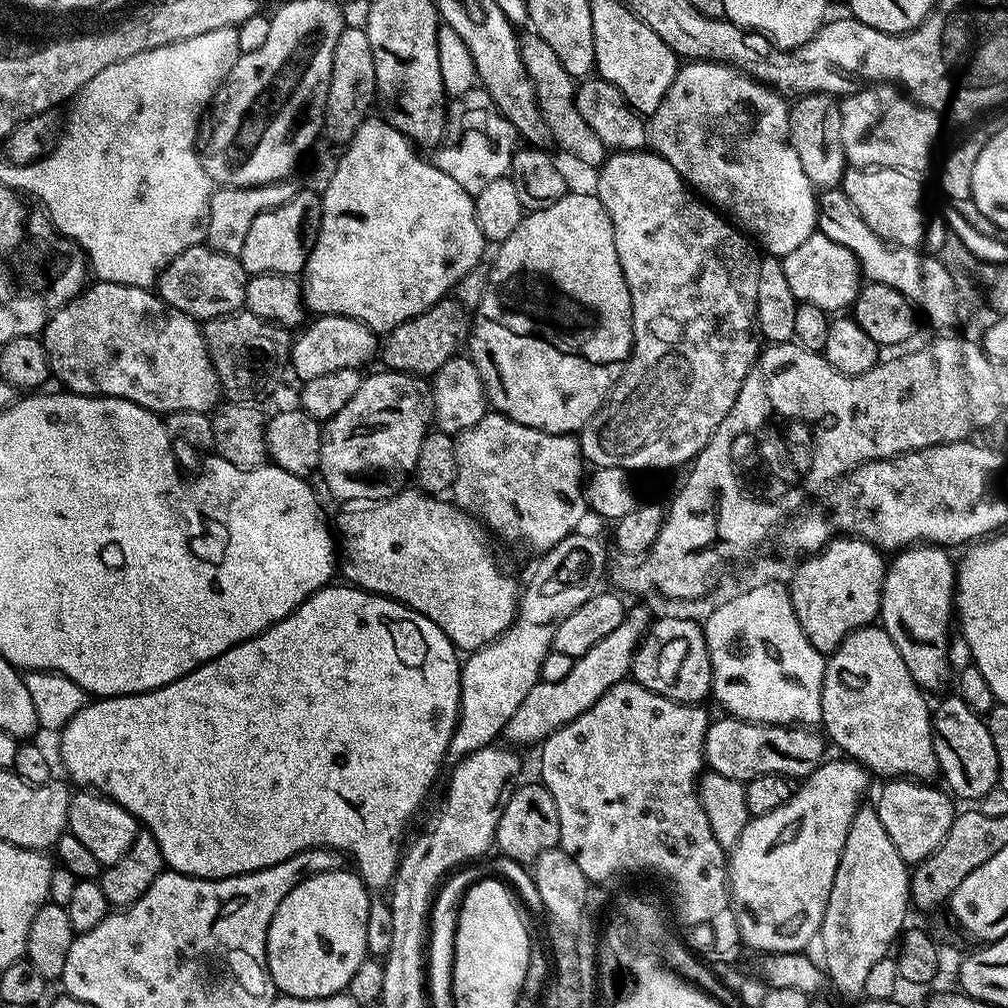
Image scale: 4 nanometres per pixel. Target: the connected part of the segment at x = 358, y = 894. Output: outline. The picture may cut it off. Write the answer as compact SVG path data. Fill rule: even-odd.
M344 871L306 877L274 910L266 934L266 962L277 993L303 1000L341 995L354 978L354 970L369 955L366 914L372 905L370 889L355 871Z

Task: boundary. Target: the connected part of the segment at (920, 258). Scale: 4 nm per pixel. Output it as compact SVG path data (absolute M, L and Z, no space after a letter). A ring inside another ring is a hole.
M829 188L819 193L816 227L819 232L826 234L826 238L830 238L830 242L838 242L854 254L863 275L871 283L894 286L913 306L919 311L921 308L928 315L930 323L944 328L940 330L951 329L948 328L951 324L960 324L967 318L968 308L960 297L960 288L951 270L942 261L936 260L940 258L921 254L914 248L898 248L874 234L874 230L862 222L862 214L854 210L854 202L850 202L840 188Z

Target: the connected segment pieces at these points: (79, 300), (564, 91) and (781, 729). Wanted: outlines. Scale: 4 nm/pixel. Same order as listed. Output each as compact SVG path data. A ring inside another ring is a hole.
M89 283L79 296L67 300L48 319L42 339L50 358L52 376L78 396L117 396L157 414L178 410L211 413L221 403L220 379L204 341L203 327L172 308L155 291L125 284Z
M524 30L519 33L520 53L522 54L522 66L526 66L526 74L530 74L530 82L534 82L536 97L540 102L540 109L544 114L544 120L548 123L548 131L554 137L561 150L569 152L580 164L585 164L593 170L599 169L610 155L609 148L594 134L594 126L586 122L582 116L582 110L576 105L577 81L562 66L558 54L537 32Z
M727 714L721 717L721 720L713 719L706 730L704 762L711 771L726 774L726 778L741 782L753 780L762 774L803 778L809 776L825 759L826 740L819 731L816 733L816 730L804 726L755 724Z

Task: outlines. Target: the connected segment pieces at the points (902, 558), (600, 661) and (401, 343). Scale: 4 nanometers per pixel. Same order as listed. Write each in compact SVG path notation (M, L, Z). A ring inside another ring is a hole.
M909 546L886 564L879 623L890 634L906 670L921 690L936 688L948 672L948 619L954 616L957 565L940 546Z
M629 607L622 622L618 622L618 627L612 633L597 640L594 646L590 646L590 650L586 650L586 654L573 659L570 674L566 674L562 682L537 682L534 685L530 694L522 698L522 706L518 706L518 710L514 710L514 714L506 722L503 739L508 739L507 743L512 746L539 745L550 734L554 734L554 730L574 722L574 718L590 710L590 706L594 706L594 702L598 702L598 698L602 698L606 690L629 679L636 647L648 632L653 619L653 613L648 613L646 609Z
M447 296L434 307L422 314L400 323L385 337L382 346L382 360L391 371L408 372L412 375L432 376L452 356L461 351L468 342L471 333L471 321L467 308L460 301Z

